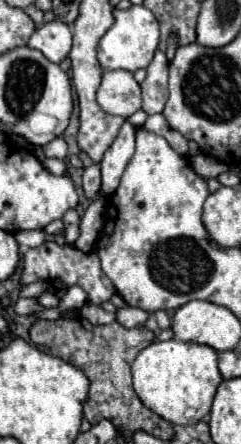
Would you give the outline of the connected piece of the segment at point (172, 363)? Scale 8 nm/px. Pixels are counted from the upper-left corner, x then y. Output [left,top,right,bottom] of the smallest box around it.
[133,340,221,424]

